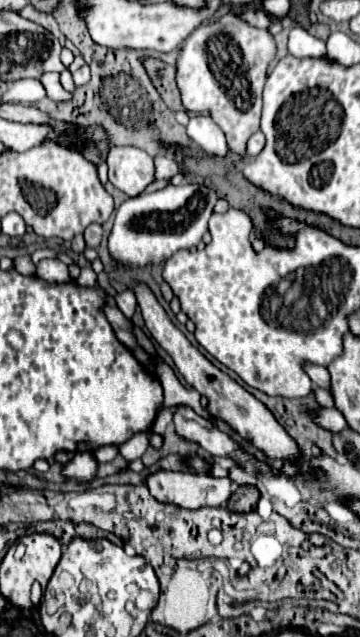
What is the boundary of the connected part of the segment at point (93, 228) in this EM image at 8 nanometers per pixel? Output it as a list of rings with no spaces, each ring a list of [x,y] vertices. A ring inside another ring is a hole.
[[[90,224],[84,230],[84,238],[86,238],[86,246],[90,248],[98,248],[102,242],[102,226],[100,224]]]

